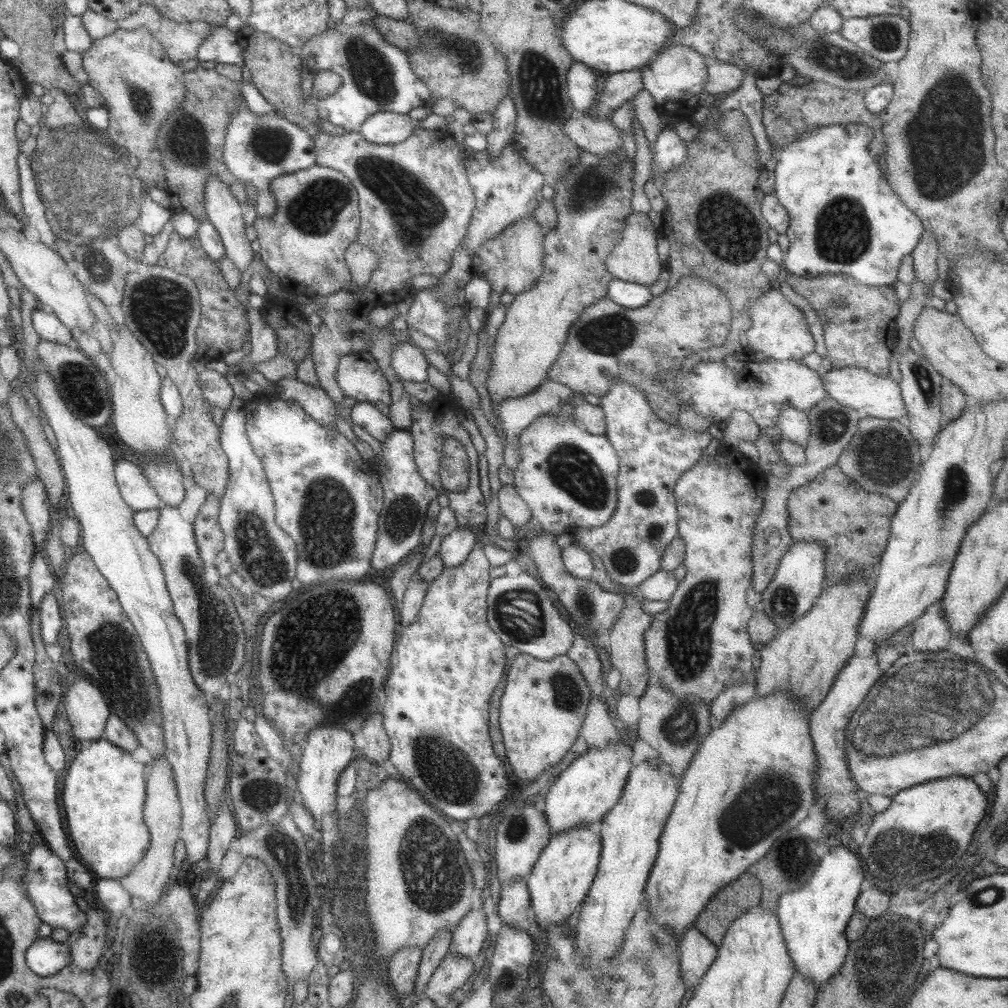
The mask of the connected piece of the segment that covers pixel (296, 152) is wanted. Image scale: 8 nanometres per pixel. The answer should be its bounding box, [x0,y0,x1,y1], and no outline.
[222,97,316,220]

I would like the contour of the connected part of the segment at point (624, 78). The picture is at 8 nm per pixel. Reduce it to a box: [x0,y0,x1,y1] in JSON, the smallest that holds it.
[588,64,647,120]

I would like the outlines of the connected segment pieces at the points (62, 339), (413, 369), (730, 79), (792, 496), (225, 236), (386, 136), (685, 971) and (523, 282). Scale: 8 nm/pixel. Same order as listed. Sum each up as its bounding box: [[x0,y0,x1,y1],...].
[[31,309,78,348],[391,342,428,382],[703,59,743,95],[787,464,898,589],[204,174,254,278],[358,111,414,145],[677,924,718,989],[473,216,545,293]]

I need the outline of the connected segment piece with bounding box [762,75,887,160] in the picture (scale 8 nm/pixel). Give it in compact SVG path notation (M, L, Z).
M795 75L789 82L782 82L769 96L762 96L762 123L769 144L783 145L793 141L805 131L829 125L849 123L869 126L873 137L869 141L868 151L875 160L885 157L885 140L881 132L880 116L869 112L863 102L864 91L841 90L807 76Z

